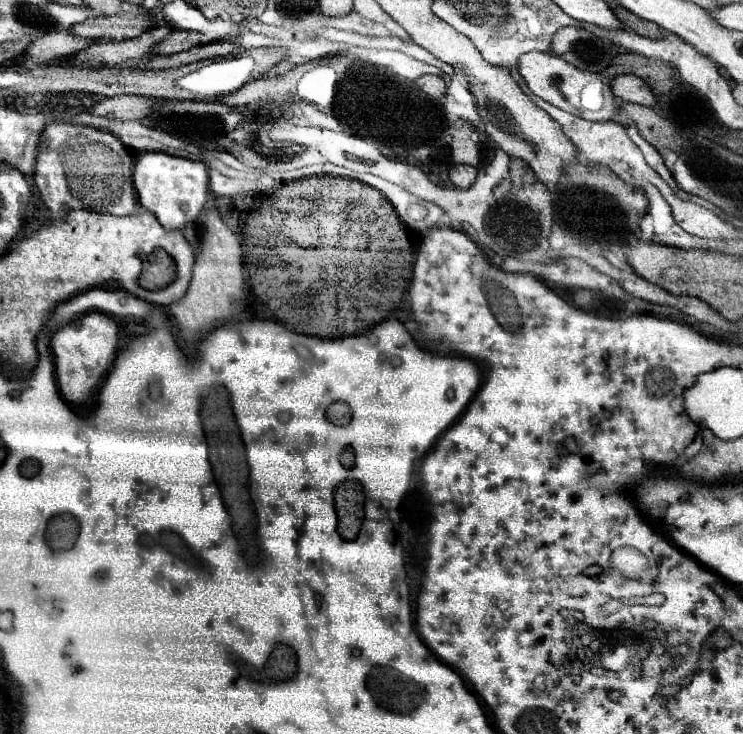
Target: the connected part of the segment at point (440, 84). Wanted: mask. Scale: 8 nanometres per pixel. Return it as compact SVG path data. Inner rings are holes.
M423 75L415 81L415 85L421 91L425 91L427 95L431 95L433 99L441 99L445 95L445 89L447 89L443 77L439 77L439 75Z

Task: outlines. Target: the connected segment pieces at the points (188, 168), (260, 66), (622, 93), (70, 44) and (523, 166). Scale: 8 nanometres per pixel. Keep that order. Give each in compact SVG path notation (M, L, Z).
M145 151L137 157L133 183L139 195L139 203L151 211L165 229L183 229L187 223L195 221L209 195L209 175L205 163L155 151Z
M269 47L269 49L247 49L243 53L249 55L255 61L255 69L259 73L267 73L273 65L277 65L277 63L281 63L285 59L285 49L275 49L275 47Z
M619 75L613 79L611 87L615 89L615 95L625 103L637 103L645 107L657 105L657 97L653 95L651 87L635 75Z
M53 29L53 31L41 35L39 39L35 39L31 43L31 47L27 47L27 57L33 63L41 65L43 61L51 61L57 57L77 55L79 51L87 49L93 43L97 43L97 39L79 37L71 29Z
M513 157L509 169L511 169L511 181L515 185L525 185L525 183L531 183L535 179L535 173L531 171L531 167L527 167L527 163L523 159Z

